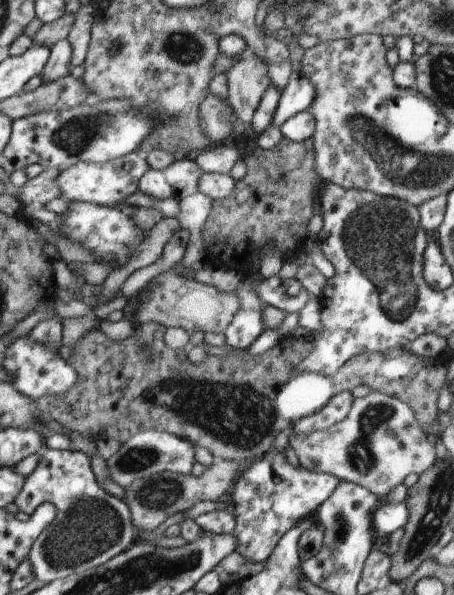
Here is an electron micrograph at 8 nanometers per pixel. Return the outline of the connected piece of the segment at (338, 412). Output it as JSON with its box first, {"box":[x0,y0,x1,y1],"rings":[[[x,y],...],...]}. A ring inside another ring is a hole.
{"box":[291,391,354,436],"rings":[[[341,391],[333,396],[319,412],[302,418],[297,424],[292,424],[291,433],[297,432],[297,434],[307,436],[317,430],[329,430],[333,424],[337,424],[349,414],[353,401],[354,397],[351,391]]]}

